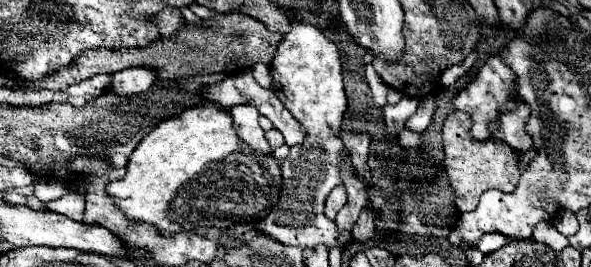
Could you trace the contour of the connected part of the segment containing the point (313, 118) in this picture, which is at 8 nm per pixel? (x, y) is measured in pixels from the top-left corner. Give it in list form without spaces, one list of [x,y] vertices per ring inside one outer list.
[[[293,23],[271,61],[271,77],[275,95],[307,129],[307,137],[303,145],[291,147],[289,155],[281,161],[283,191],[279,203],[261,223],[255,225],[255,229],[281,245],[315,249],[323,243],[329,249],[337,247],[337,225],[325,217],[323,203],[329,191],[335,185],[341,185],[339,163],[347,155],[343,141],[337,137],[347,111],[339,51],[315,25]]]

